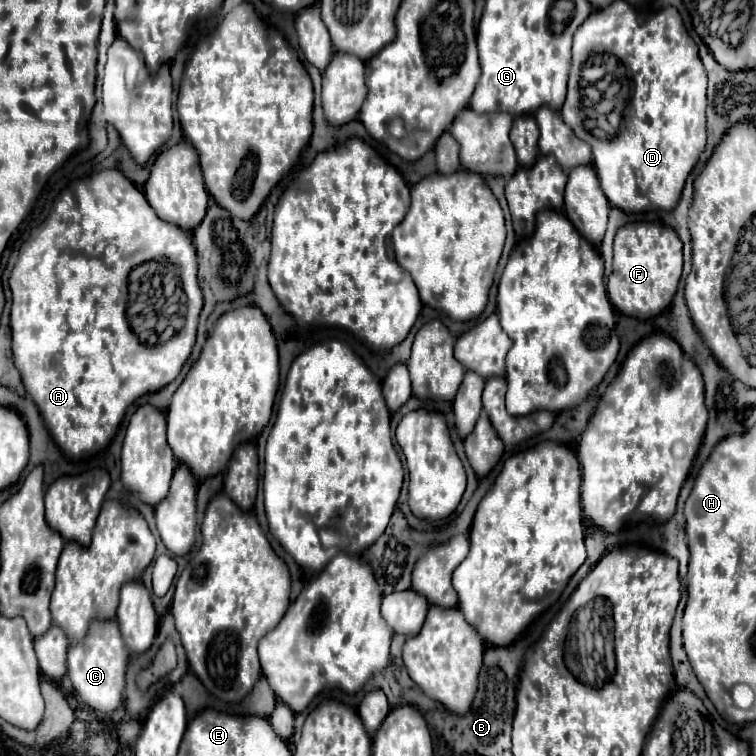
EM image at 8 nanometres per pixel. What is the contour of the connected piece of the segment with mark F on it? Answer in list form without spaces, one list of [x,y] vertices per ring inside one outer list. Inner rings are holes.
[[[659,222],[625,224],[615,234],[613,272],[607,278],[607,294],[625,316],[649,318],[663,312],[677,290],[683,272],[683,244],[671,226]]]

